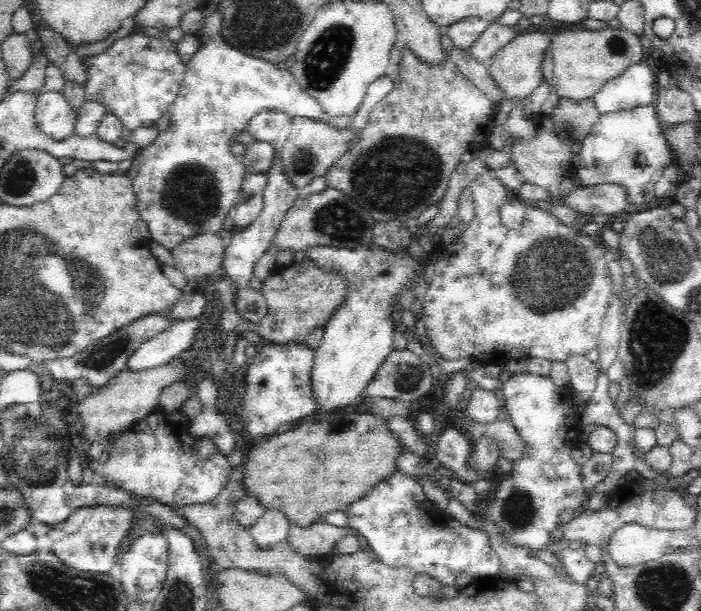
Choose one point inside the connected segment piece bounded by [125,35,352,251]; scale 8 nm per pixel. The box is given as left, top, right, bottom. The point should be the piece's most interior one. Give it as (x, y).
(185, 183)

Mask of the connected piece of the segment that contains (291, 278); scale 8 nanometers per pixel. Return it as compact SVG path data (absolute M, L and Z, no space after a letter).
M308 257L288 266L275 265L261 288L261 295L267 306L265 315L258 322L252 322L236 312L232 304L232 288L224 282L224 278L215 281L214 285L215 290L222 294L224 308L219 324L226 332L257 332L264 343L279 345L304 344L308 334L314 329L326 326L338 309L346 304L348 294L351 294L349 276L340 267L320 266L316 259Z

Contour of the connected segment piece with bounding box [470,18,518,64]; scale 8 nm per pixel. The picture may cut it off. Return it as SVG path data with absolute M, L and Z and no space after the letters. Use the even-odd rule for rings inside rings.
M500 18L489 21L484 32L472 43L470 52L480 61L488 64L492 55L501 47L511 41L518 34L516 26L502 24Z

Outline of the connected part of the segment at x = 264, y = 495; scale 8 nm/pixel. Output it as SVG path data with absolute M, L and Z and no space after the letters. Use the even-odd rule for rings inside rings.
M365 413L360 414L358 420L354 420L349 426L340 424L338 428L324 420L315 424L305 423L294 430L271 435L257 444L244 459L241 489L246 497L249 496L260 504L265 513L268 510L277 510L290 524L301 529L310 528L321 522L326 514L337 510L346 511L353 502L360 500L367 490L396 470L394 458L396 454L400 455L398 448L404 447L394 442L399 442L399 439L390 434L391 431L386 425L386 420L381 417Z

